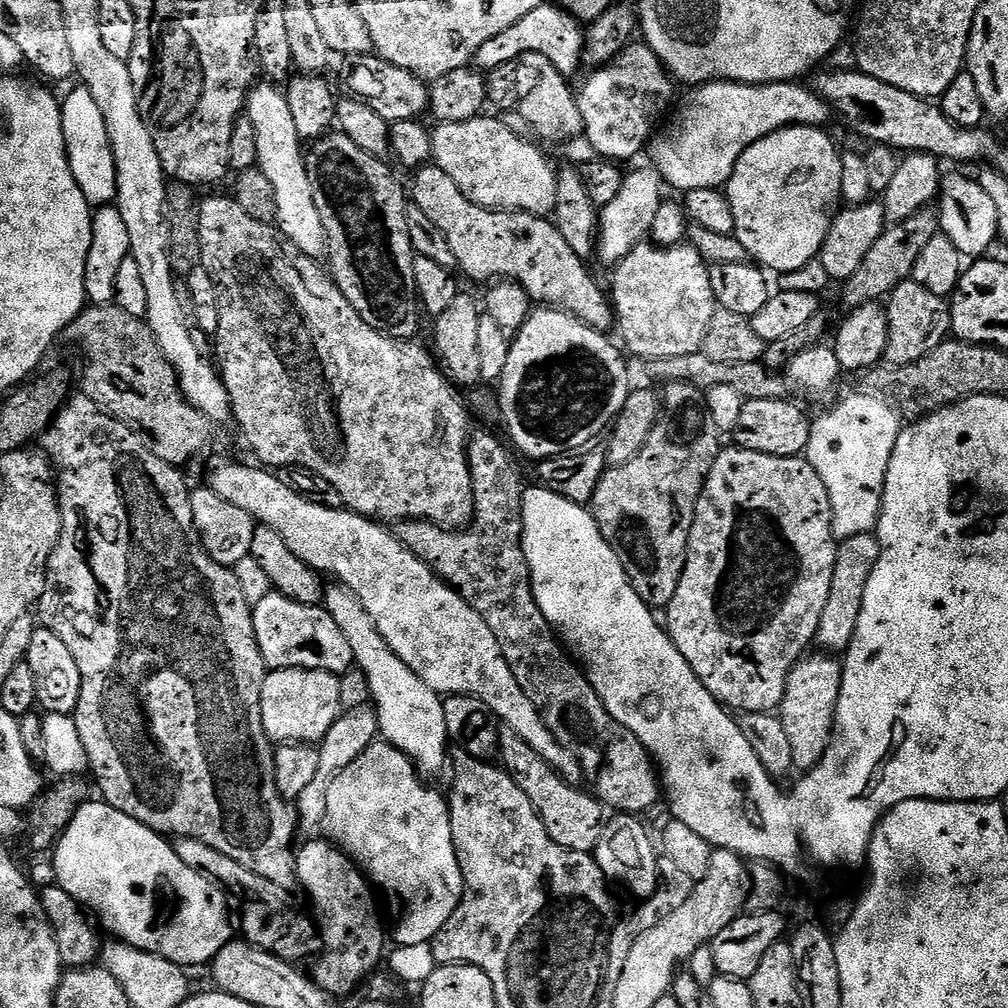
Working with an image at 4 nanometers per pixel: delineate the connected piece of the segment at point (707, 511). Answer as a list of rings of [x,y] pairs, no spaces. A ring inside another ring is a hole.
[[[739,446],[731,447],[725,447],[718,454],[708,475],[706,486],[698,498],[698,506],[688,539],[688,561],[682,578],[678,582],[678,590],[674,590],[674,598],[666,609],[666,615],[668,615],[666,631],[713,701],[721,700],[722,703],[729,704],[729,706],[724,705],[729,709],[740,708],[741,713],[772,712],[779,709],[786,690],[788,675],[809,651],[808,643],[811,645],[816,639],[818,622],[822,622],[822,609],[826,607],[826,598],[830,598],[830,581],[834,579],[838,541],[832,525],[830,494],[822,478],[807,459],[800,456],[764,454]]]

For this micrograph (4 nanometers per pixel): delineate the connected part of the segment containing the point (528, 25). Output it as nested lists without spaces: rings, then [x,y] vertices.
[[[546,2],[530,10],[530,14],[526,14],[526,18],[510,26],[510,30],[502,30],[502,34],[497,34],[494,38],[490,38],[490,42],[485,42],[482,50],[478,50],[474,64],[477,69],[491,70],[506,62],[517,62],[521,56],[531,52],[546,54],[561,70],[568,70],[571,64],[579,62],[580,56],[582,60],[585,55],[585,25],[563,7],[555,8],[552,2]]]

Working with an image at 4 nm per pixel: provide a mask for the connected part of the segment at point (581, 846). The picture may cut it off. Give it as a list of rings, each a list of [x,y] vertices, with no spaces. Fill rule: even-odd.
[[[507,726],[500,730],[500,747],[498,760],[504,771],[510,773],[516,785],[530,798],[536,808],[541,822],[544,823],[546,834],[558,845],[571,852],[591,853],[599,842],[601,828],[606,823],[605,805],[591,791],[579,792],[579,787],[567,784],[560,773],[553,770],[547,762],[536,753],[534,746],[526,742]]]

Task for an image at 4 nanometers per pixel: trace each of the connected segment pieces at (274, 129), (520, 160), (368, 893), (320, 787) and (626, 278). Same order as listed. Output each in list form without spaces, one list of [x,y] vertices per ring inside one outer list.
[[[257,83],[251,96],[248,97],[246,114],[252,119],[256,127],[256,133],[258,134],[258,167],[261,172],[266,174],[266,178],[270,178],[272,183],[272,189],[276,195],[275,219],[278,221],[283,235],[294,241],[307,256],[320,258],[321,255],[323,257],[328,247],[328,232],[324,229],[324,213],[318,203],[318,188],[314,183],[314,176],[310,171],[305,149],[304,152],[300,149],[302,141],[298,134],[298,126],[294,124],[294,114],[290,112],[287,95],[281,89],[279,92],[272,84]]]
[[[500,118],[484,119],[437,123],[432,132],[435,167],[446,170],[484,208],[551,213],[556,207],[557,169],[548,165],[531,139],[512,133]]]
[[[324,838],[312,840],[301,848],[299,845],[294,876],[308,891],[317,914],[321,916],[320,928],[324,931],[324,953],[310,969],[310,975],[333,996],[347,998],[364,979],[365,983],[379,969],[376,967],[386,956],[384,924],[372,897],[373,885],[347,854]]]
[[[365,706],[363,708],[350,708],[340,715],[330,726],[330,730],[324,735],[323,740],[319,743],[320,761],[318,762],[318,774],[314,774],[314,782],[302,790],[298,798],[298,828],[301,833],[312,832],[315,828],[319,829],[324,822],[326,814],[326,794],[330,790],[330,782],[354,758],[358,758],[365,750],[377,739],[380,731],[380,722],[376,717],[375,707]]]
[[[645,242],[634,246],[634,250],[630,250],[630,254],[626,254],[626,258],[615,265],[614,272],[616,272],[616,274],[612,278],[612,292],[610,288],[610,299],[614,305],[614,316],[618,321],[618,328],[620,324],[620,332],[624,335],[625,342],[628,343],[638,355],[648,356],[647,358],[651,358],[652,360],[661,360],[667,356],[694,354],[703,349],[706,330],[710,330],[710,322],[714,318],[714,314],[718,311],[718,305],[716,303],[715,286],[712,284],[710,264],[704,260],[697,248],[692,247],[688,242],[675,244],[672,248],[661,248],[651,242]]]

